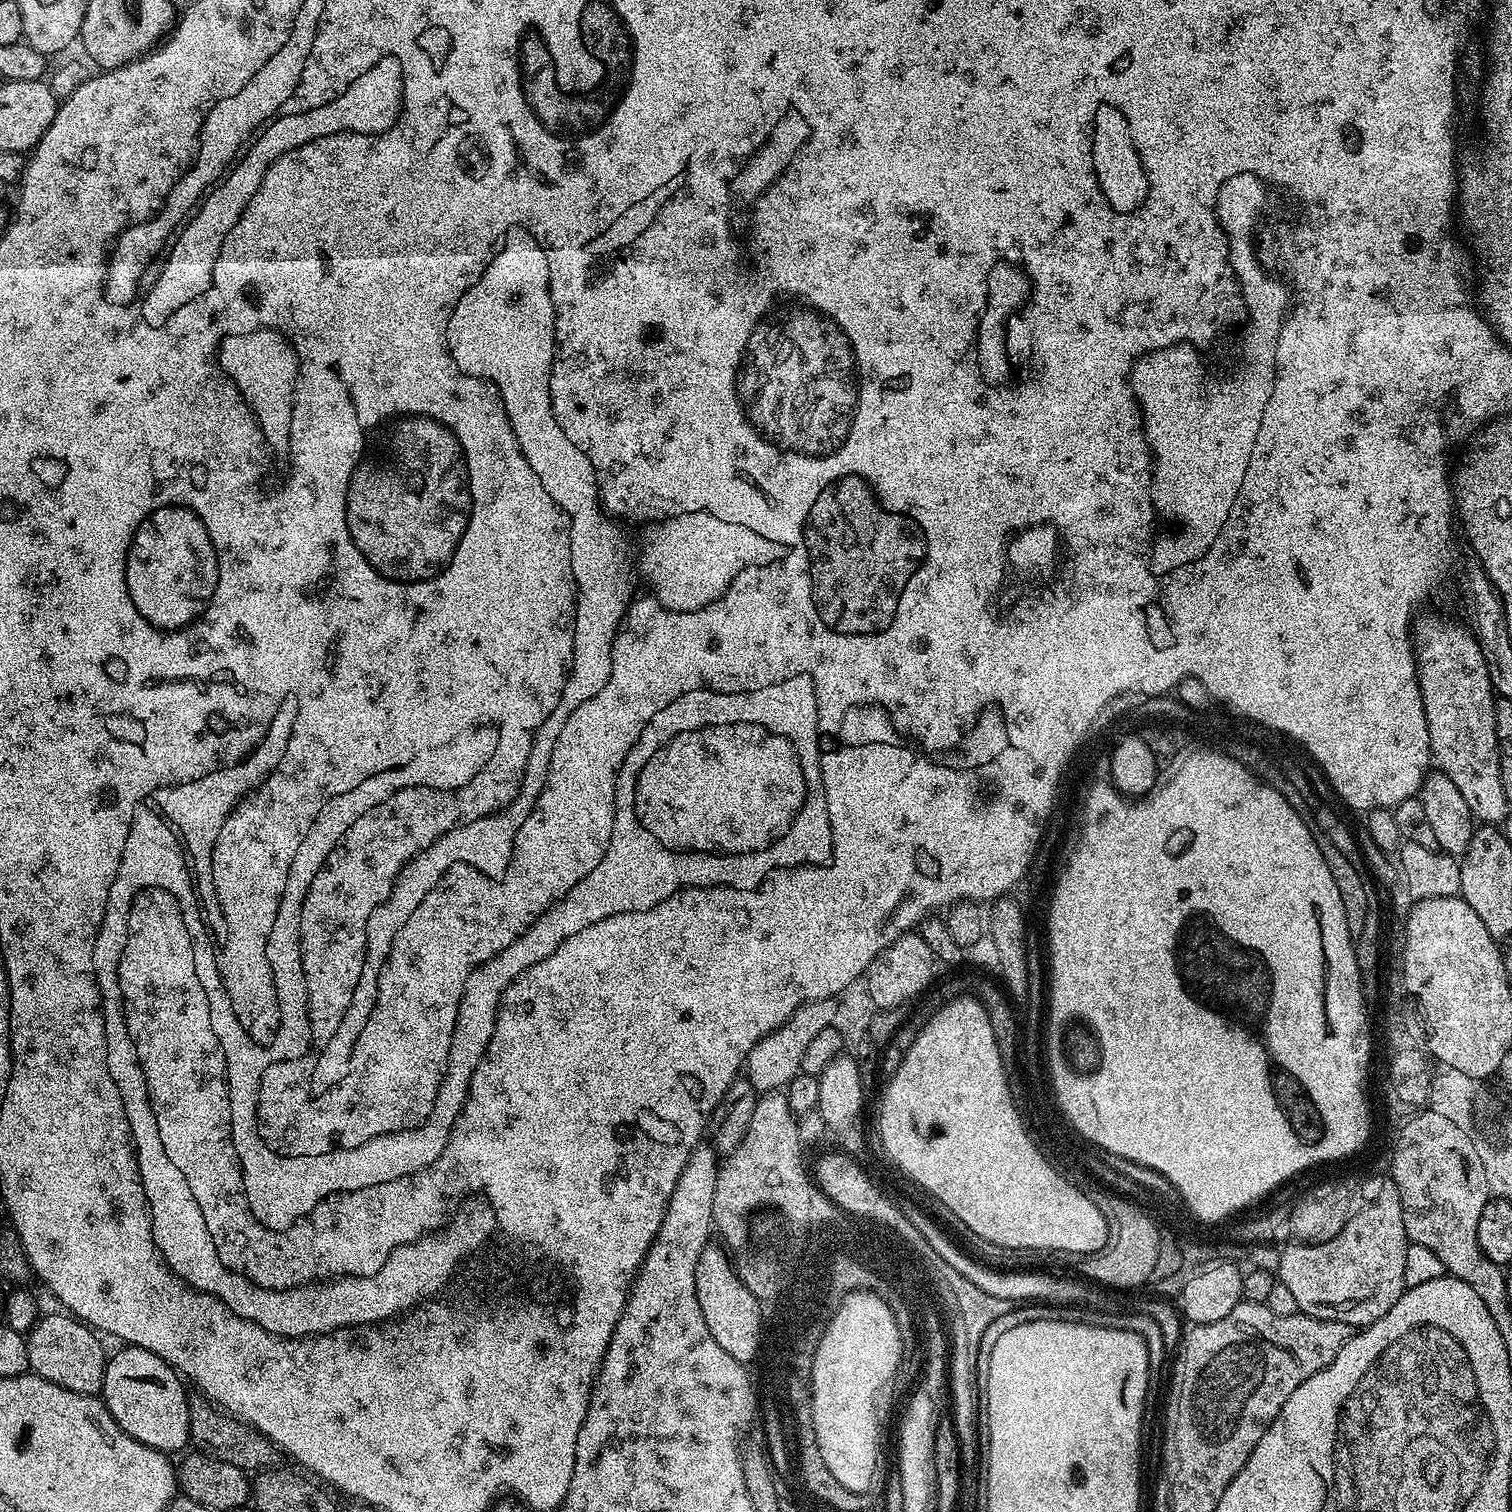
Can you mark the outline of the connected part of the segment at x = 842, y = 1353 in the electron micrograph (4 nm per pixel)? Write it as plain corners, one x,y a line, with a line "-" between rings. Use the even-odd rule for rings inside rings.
869,1291
849,1292
835,1305
836,1313
832,1321
823,1325
823,1332
813,1354
810,1403
812,1405
812,1425
822,1450
822,1458
830,1474
851,1492
866,1492
873,1486
876,1463
880,1460
880,1428
876,1425
876,1395
884,1388
884,1383
900,1368
899,1334
895,1316
890,1306
880,1296

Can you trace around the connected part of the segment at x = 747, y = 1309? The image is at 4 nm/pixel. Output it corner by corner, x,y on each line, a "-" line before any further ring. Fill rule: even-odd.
705,1247
698,1258
694,1274
694,1290
698,1294
698,1306
702,1306
702,1318
714,1334
714,1342
741,1362
755,1361
761,1346
762,1304
747,1286
740,1281
731,1259
723,1247

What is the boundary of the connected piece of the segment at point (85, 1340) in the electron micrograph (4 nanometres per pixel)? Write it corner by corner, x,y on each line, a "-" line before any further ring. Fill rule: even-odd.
60,1312
41,1315
36,1325
27,1332
28,1367
35,1375
46,1378
46,1382
54,1382
54,1386
74,1390
74,1394
97,1395
104,1386
106,1363
106,1351
100,1345
101,1337
84,1321

